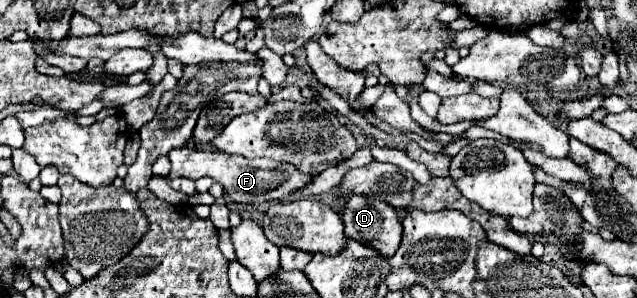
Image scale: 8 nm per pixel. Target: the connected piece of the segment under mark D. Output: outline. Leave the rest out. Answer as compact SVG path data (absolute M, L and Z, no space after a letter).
M352 195L348 199L348 205L344 207L342 213L342 221L344 221L344 233L350 239L356 239L360 243L366 243L370 247L374 247L376 251L380 251L380 255L392 257L400 245L400 237L402 237L402 223L398 219L398 213L392 205L384 203L382 199L376 199L372 195Z

